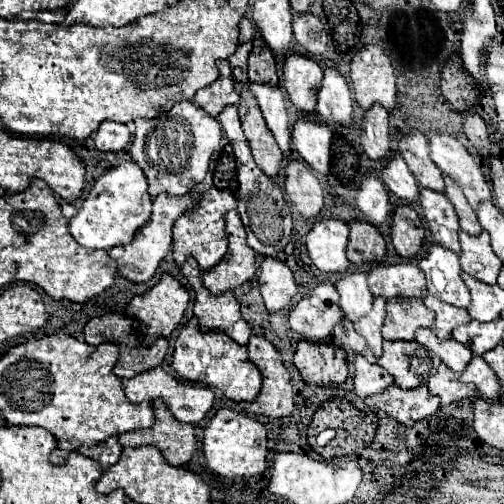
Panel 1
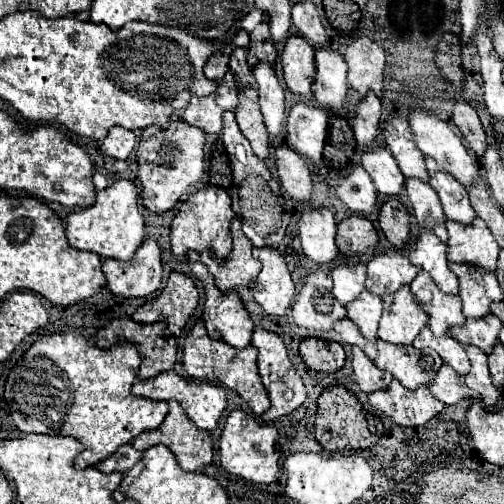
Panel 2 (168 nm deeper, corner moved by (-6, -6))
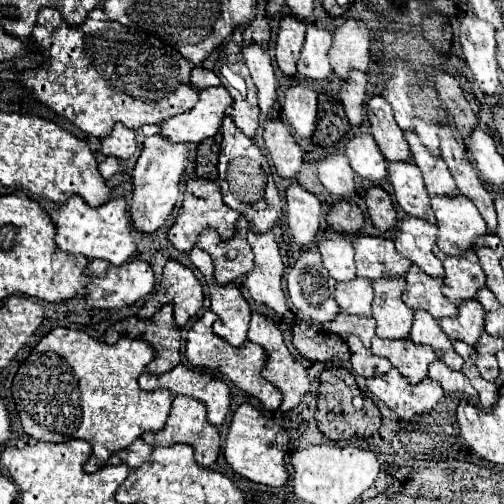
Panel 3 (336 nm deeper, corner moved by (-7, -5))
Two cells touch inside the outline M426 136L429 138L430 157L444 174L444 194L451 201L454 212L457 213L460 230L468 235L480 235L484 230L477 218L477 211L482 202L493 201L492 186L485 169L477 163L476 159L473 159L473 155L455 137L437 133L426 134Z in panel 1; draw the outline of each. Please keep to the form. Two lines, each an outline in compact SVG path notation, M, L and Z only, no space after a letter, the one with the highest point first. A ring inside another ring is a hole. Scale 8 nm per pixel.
M437 133L426 136L433 162L443 174L454 179L474 211L480 209L482 202L493 201L492 186L485 169L455 137Z
M444 174L445 180L445 197L451 201L454 212L457 213L459 220L460 230L464 231L468 235L480 235L483 230L479 219L477 218L477 212L472 209L471 205L467 202L462 189L455 183L454 179L450 175Z

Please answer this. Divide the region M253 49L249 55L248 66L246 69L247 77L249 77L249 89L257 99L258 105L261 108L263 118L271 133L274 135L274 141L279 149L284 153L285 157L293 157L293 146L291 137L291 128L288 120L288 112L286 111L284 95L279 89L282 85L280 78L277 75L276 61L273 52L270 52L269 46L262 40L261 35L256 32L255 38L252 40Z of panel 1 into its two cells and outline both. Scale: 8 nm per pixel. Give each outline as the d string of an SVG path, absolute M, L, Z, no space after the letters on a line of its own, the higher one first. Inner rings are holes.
M256 32L252 40L253 49L249 55L246 69L250 83L262 83L270 87L278 88L282 85L277 75L276 61L269 46L262 40L261 35Z
M250 83L249 89L257 99L263 118L268 129L273 133L277 146L285 157L293 157L291 128L282 91L279 87L274 88L262 83Z

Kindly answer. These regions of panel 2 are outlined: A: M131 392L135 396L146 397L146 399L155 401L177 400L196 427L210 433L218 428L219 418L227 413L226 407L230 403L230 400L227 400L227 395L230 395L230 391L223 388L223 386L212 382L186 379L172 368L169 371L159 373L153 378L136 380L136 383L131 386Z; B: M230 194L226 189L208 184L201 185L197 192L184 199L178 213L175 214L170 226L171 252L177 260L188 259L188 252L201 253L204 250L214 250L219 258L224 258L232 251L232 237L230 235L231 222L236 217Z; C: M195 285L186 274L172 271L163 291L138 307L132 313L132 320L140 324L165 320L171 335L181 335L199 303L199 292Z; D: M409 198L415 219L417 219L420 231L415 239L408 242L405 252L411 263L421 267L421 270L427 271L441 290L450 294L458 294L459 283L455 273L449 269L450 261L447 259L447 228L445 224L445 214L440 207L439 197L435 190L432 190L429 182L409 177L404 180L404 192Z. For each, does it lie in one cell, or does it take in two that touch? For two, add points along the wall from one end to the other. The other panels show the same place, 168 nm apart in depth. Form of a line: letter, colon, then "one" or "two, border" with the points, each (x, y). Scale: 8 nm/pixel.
A: one
B: one
C: one
D: two, border (420, 229), (428, 230), (445, 243)

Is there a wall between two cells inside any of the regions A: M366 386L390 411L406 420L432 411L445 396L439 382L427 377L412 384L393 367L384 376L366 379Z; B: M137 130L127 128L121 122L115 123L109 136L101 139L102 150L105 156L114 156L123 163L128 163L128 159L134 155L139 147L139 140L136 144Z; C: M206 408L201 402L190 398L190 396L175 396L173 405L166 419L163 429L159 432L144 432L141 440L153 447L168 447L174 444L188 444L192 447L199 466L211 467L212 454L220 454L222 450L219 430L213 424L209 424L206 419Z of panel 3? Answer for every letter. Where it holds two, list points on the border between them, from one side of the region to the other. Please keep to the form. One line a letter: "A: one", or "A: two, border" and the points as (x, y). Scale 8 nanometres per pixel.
A: one
B: one
C: one

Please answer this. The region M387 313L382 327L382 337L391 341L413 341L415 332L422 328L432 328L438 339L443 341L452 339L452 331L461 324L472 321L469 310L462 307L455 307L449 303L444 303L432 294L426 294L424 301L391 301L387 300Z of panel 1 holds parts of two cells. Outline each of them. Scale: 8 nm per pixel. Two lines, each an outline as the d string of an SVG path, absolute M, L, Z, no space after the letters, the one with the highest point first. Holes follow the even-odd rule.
M432 294L424 296L425 307L435 313L435 322L432 325L432 330L438 339L443 341L452 339L452 331L461 324L472 321L469 310L462 307L455 307L449 303L444 303Z
M387 300L386 310L382 327L384 340L413 341L418 329L432 328L435 322L435 313L420 301Z

